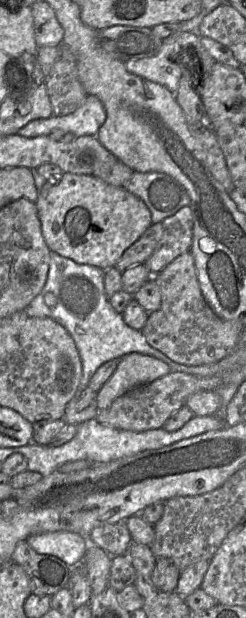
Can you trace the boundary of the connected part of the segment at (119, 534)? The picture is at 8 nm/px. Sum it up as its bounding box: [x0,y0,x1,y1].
[88,520,132,557]

